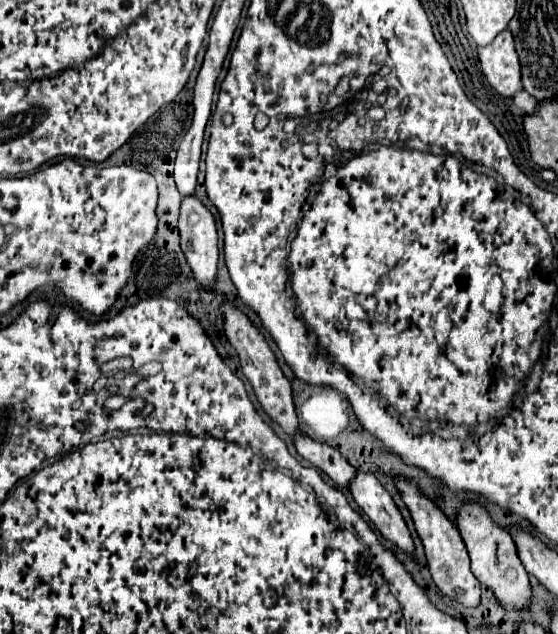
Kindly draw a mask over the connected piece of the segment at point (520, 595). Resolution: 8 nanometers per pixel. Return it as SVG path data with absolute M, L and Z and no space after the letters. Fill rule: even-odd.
M467 501L461 503L461 507L457 509L455 525L467 547L473 575L483 585L493 589L493 593L501 601L501 607L505 607L507 611L521 611L531 597L531 585L529 585L529 575L517 557L517 549L511 535L505 529L501 529L491 519L487 509L481 507L479 503L467 503Z

